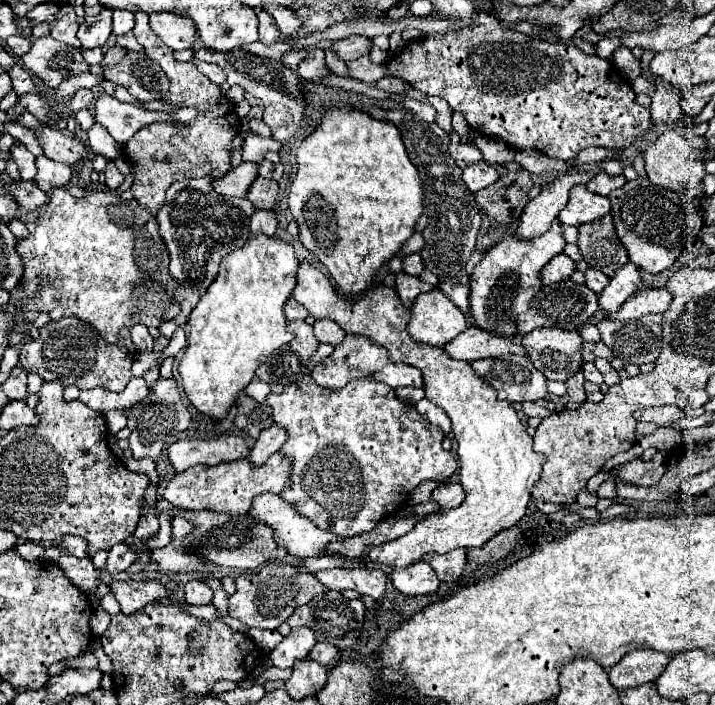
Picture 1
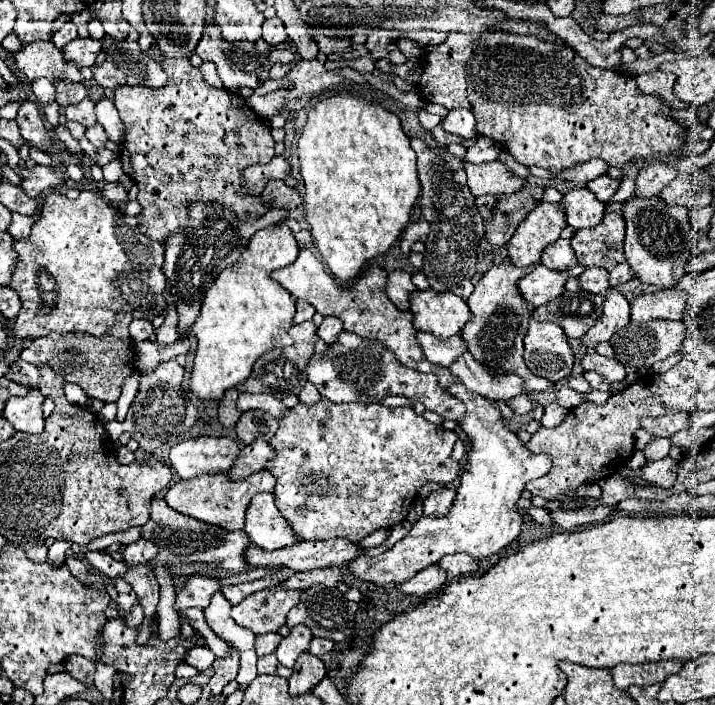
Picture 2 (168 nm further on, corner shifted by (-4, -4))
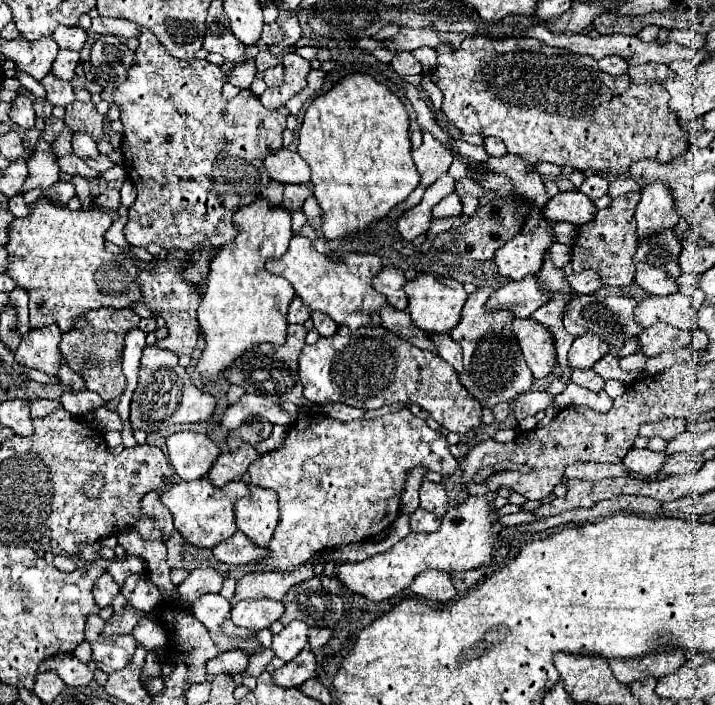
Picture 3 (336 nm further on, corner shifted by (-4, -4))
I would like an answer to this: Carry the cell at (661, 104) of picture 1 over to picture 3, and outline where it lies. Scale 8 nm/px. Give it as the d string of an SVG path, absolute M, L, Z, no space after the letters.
M637 64L637 66L629 66L629 76L635 84L645 84L645 82L663 82L667 80L667 72L669 68L663 64Z

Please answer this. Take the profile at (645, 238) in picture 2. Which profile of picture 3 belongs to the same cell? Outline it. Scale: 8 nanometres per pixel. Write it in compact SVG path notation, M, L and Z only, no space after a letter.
M673 228L639 238L637 252L633 256L633 264L637 268L635 274L637 284L645 292L655 296L675 294L677 292L675 280L681 274L679 254L681 254L681 242L675 236Z

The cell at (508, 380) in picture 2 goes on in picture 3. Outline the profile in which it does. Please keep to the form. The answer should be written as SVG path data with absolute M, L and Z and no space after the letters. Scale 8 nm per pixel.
M431 334L431 340L435 340L435 346L439 348L439 356L449 362L457 374L463 372L463 366L461 366L461 348L459 344L449 336L449 334Z

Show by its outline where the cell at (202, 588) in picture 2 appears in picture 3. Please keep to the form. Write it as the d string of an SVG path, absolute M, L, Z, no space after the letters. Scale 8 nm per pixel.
M197 568L197 570L191 570L187 580L179 584L179 598L183 602L189 602L193 604L195 600L199 600L203 594L209 594L209 592L219 592L223 586L223 576L213 570L213 568Z

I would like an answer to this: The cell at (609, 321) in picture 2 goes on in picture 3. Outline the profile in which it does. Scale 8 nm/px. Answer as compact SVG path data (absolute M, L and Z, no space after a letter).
M587 332L575 338L569 350L569 366L573 368L591 368L603 354L609 352L609 344L601 336Z

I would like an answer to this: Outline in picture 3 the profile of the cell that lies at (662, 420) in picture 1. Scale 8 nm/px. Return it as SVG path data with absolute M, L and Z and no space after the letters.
M665 418L661 422L655 422L655 424L649 424L647 428L643 426L641 434L647 436L647 438L653 438L653 436L659 436L663 440L673 440L677 434L681 434L685 430L687 422L683 418Z

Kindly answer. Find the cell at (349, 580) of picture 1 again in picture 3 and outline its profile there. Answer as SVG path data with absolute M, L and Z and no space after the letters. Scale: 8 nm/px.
M297 566L295 570L271 570L271 572L249 572L237 584L237 594L231 604L245 598L271 598L283 600L287 590L303 580L315 576L313 566Z

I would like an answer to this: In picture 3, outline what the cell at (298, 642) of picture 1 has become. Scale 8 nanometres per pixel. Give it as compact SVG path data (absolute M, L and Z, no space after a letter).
M295 620L287 624L279 634L273 636L273 646L271 650L285 662L293 660L303 648L307 648L307 624Z

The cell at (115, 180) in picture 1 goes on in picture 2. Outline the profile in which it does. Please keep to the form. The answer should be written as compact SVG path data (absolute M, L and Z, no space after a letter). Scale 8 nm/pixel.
M109 182L109 184L105 184L103 196L105 196L109 202L113 202L113 204L121 204L121 202L127 200L127 192L125 192L125 188L123 188L119 182Z

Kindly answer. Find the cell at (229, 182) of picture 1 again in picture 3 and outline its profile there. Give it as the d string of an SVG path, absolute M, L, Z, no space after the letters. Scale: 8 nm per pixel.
M287 148L277 150L275 154L267 156L263 162L271 180L281 184L305 184L309 182L309 166L307 162Z

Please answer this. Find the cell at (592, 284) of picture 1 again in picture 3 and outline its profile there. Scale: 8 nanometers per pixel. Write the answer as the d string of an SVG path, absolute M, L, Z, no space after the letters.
M583 270L579 274L567 276L567 282L577 294L595 294L599 288L603 288L601 276L595 270Z

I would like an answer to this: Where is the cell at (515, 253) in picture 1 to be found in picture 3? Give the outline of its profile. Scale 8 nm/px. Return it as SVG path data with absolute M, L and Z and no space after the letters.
M501 284L477 288L465 302L461 322L451 330L451 338L463 348L463 376L459 376L459 380L487 408L493 408L499 402L515 400L533 384L531 370L527 368L515 332L511 330L515 314L509 310L487 308L487 298L499 286Z

